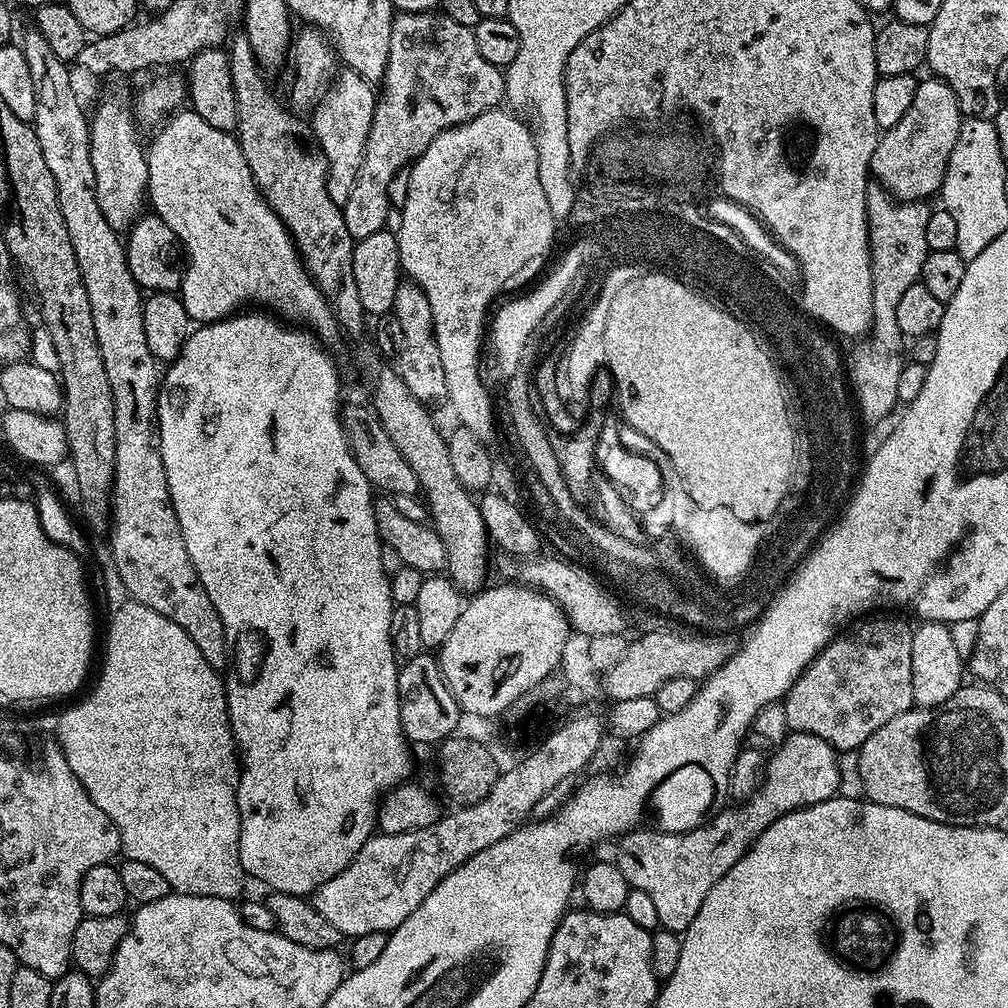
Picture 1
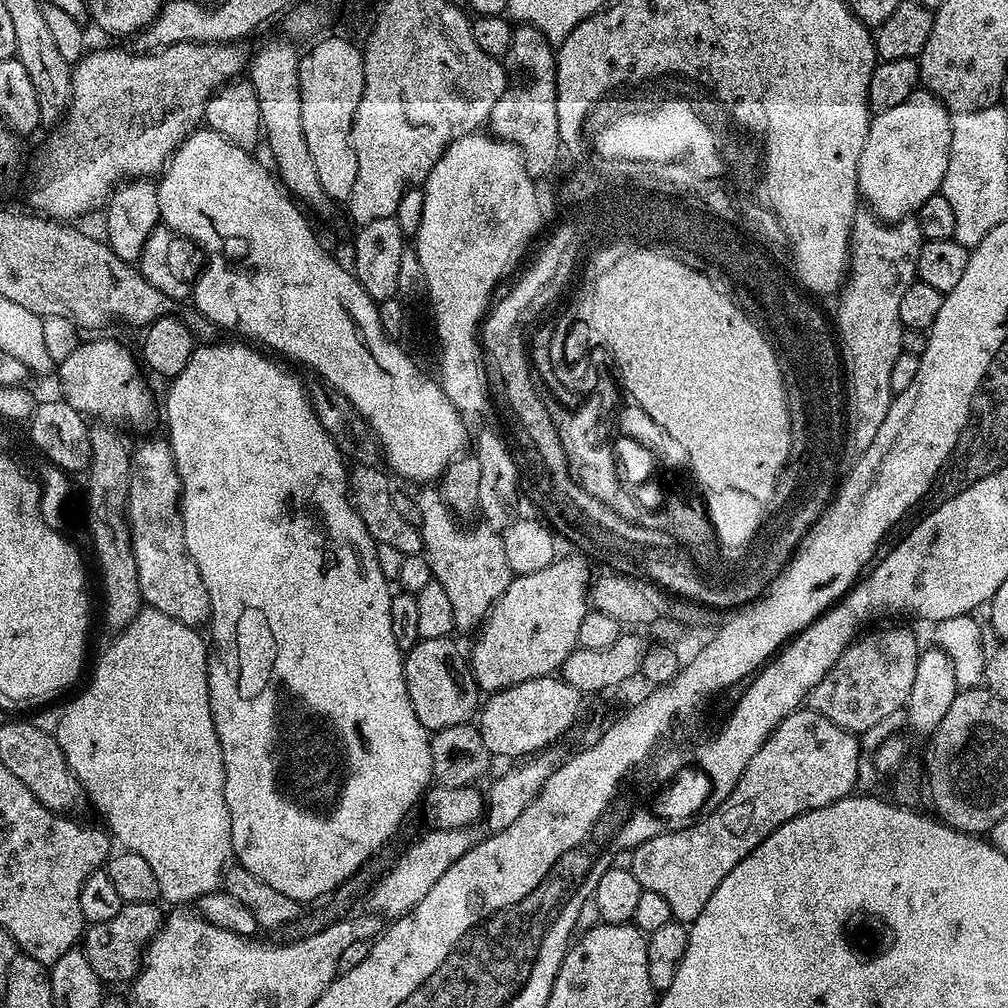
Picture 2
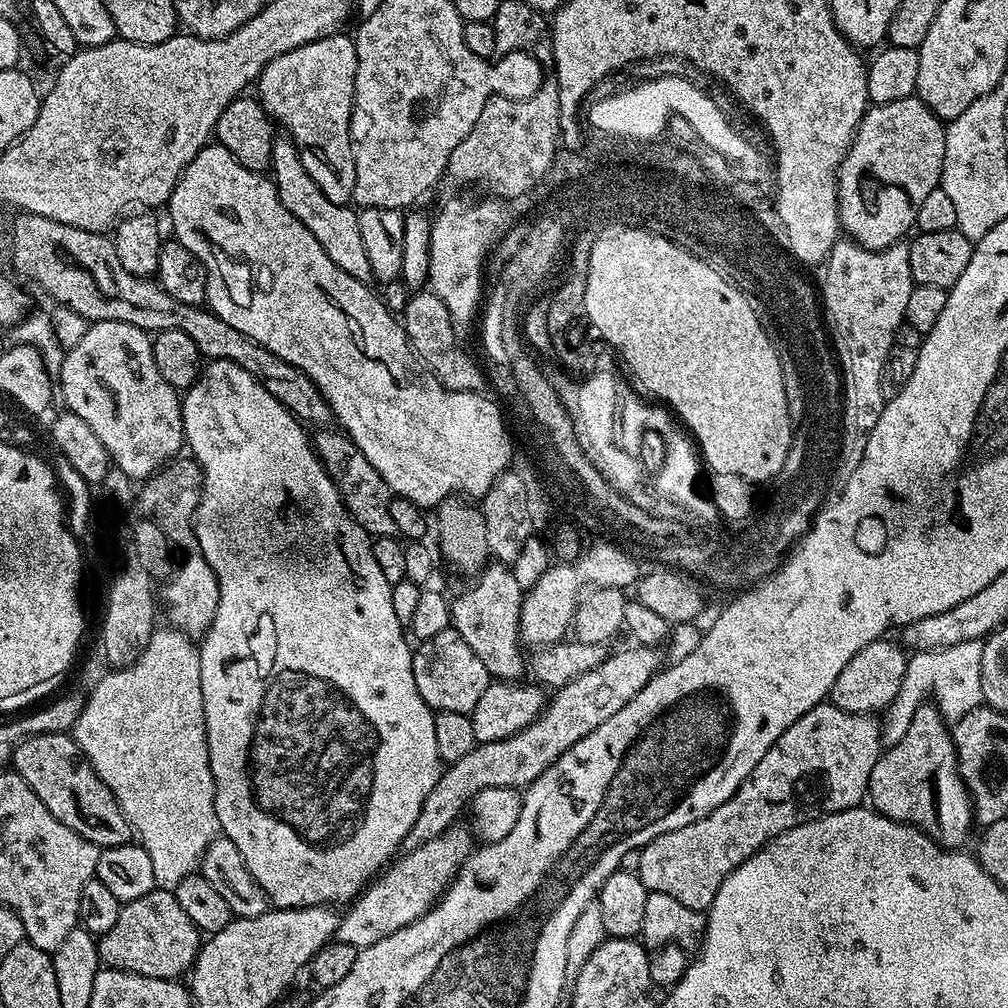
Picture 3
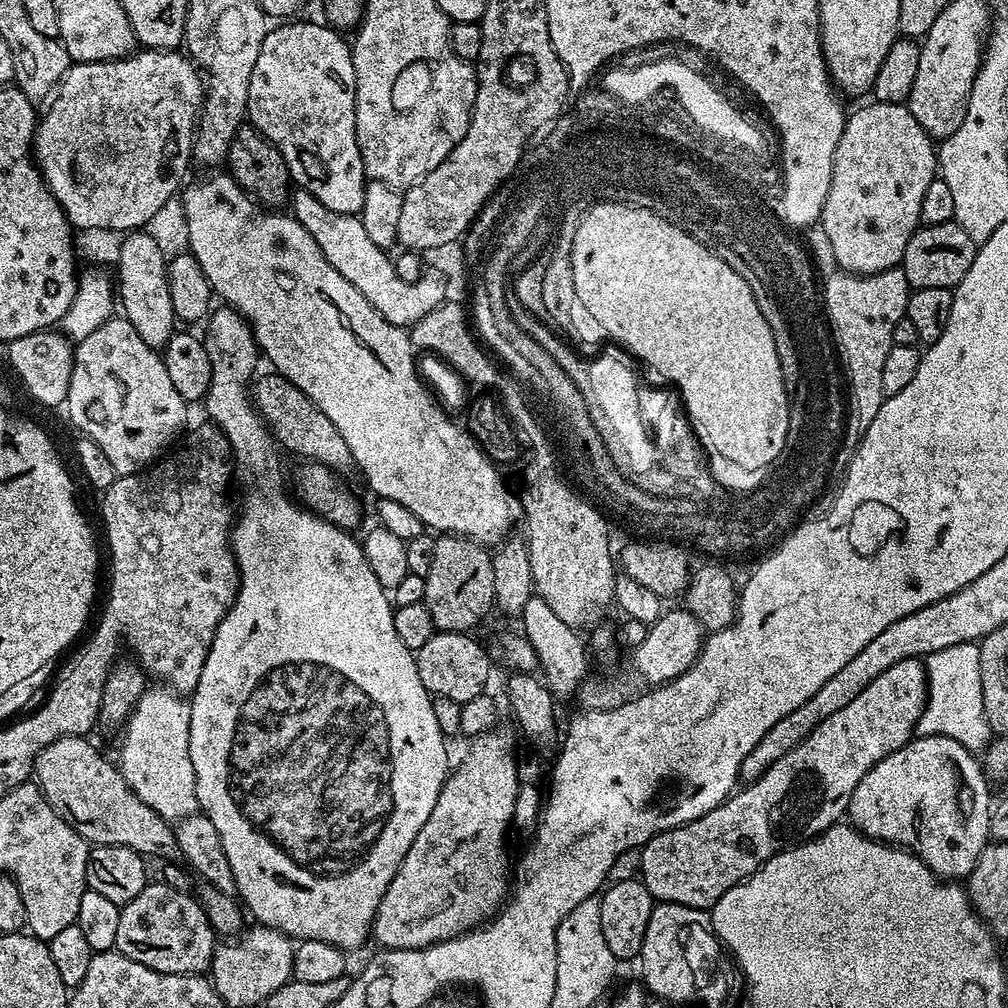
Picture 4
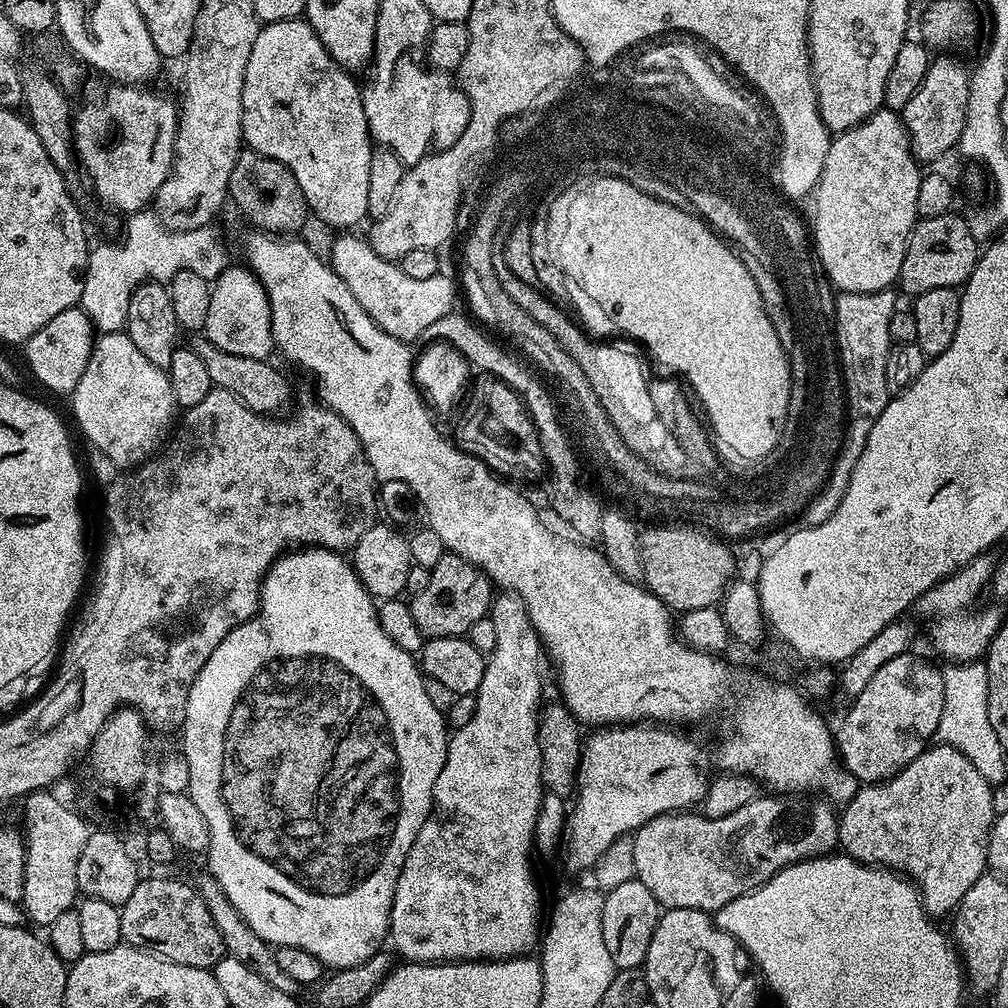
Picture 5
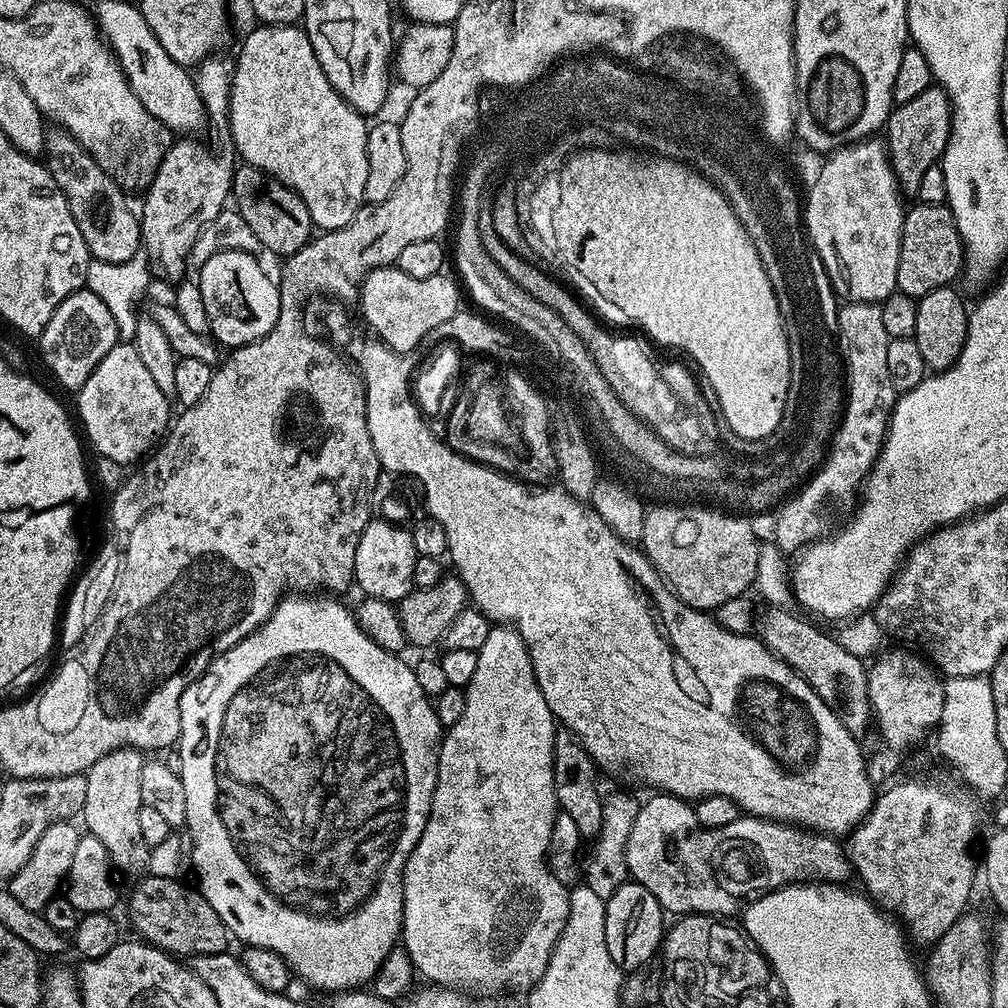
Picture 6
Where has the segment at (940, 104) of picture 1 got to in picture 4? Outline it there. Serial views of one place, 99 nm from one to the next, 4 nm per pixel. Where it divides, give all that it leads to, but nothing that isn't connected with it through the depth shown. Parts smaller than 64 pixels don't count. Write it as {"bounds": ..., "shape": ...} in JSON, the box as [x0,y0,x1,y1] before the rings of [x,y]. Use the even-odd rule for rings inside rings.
{"bounds":[819,102,938,276],"shape":[[[871,102],[865,108],[857,112],[849,111],[844,121],[842,138],[838,138],[838,150],[834,150],[834,166],[832,167],[832,181],[830,190],[826,194],[824,209],[820,215],[819,223],[824,224],[824,236],[828,239],[828,248],[832,256],[837,260],[839,267],[846,272],[854,272],[857,276],[869,276],[875,272],[881,272],[887,268],[897,267],[903,261],[906,254],[906,246],[910,238],[921,227],[920,211],[922,210],[922,198],[926,195],[926,186],[930,186],[932,180],[938,176],[938,148],[931,136],[922,126],[918,126],[918,118],[910,114],[910,110],[904,104],[881,104]]]}

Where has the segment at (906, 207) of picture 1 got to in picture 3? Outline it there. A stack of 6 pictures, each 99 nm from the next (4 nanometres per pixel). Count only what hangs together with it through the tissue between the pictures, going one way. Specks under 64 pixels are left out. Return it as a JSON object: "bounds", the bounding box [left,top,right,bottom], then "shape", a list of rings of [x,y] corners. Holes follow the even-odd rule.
{"bounds":[818,238,914,413],"shape":[[[840,238],[830,250],[822,271],[824,281],[818,284],[818,296],[835,355],[841,361],[856,360],[848,372],[846,368],[847,383],[852,383],[846,388],[847,403],[852,403],[856,412],[879,413],[882,366],[896,343],[898,326],[905,323],[906,302],[914,287],[908,244],[891,244],[880,252],[871,252],[851,238]]]}

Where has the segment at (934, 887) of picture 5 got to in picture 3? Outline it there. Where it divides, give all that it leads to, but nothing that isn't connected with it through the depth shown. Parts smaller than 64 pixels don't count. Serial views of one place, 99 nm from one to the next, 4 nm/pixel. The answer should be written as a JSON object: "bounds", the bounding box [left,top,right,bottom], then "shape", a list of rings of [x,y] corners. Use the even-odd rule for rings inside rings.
{"bounds":[866,703,974,830],"shape":[[[931,703],[923,704],[913,714],[900,741],[889,752],[881,751],[876,759],[866,796],[871,807],[886,818],[921,830],[932,830],[935,826],[936,808],[956,808],[956,824],[964,828],[973,823],[974,813],[968,790],[960,779],[952,734],[939,710]]]}

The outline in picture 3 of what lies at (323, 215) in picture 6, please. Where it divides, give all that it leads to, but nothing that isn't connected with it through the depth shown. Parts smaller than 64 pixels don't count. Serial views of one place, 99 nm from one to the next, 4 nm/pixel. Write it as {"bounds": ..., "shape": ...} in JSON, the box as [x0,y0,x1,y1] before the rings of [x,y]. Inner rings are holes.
{"bounds":[258,34,358,205],"shape":[[[337,34],[323,36],[302,44],[269,61],[260,72],[258,99],[277,125],[288,128],[287,135],[297,148],[302,166],[310,178],[318,184],[318,189],[326,194],[330,202],[347,205],[354,194],[356,167],[352,153],[352,99],[354,98],[354,78],[358,58],[356,41],[351,35]]]}

